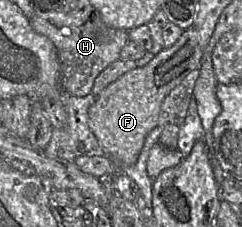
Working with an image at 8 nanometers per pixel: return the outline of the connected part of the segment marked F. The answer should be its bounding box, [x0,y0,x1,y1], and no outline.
[89,28,202,172]

